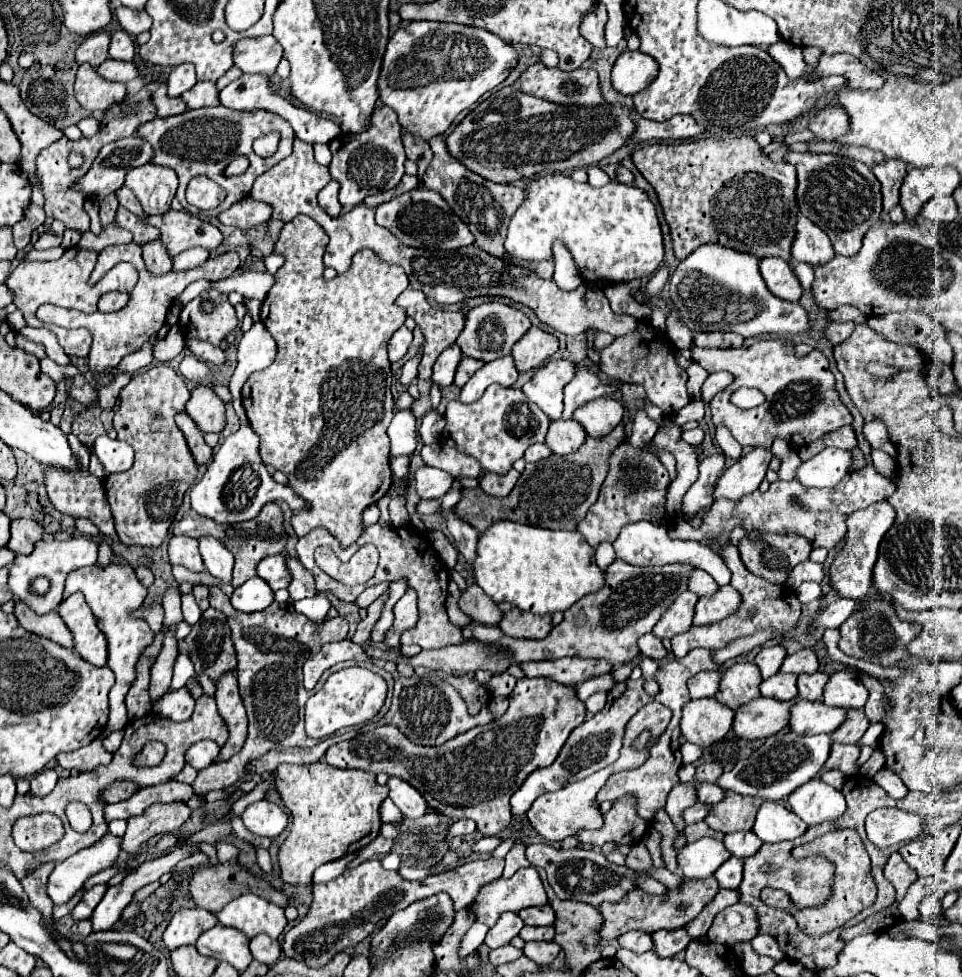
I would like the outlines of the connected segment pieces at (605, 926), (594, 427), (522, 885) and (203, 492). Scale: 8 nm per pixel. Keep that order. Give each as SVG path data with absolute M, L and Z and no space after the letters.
M715 877L683 879L683 883L679 887L667 889L663 895L647 893L641 887L631 889L629 893L625 893L625 897L621 901L599 905L599 913L603 917L603 923L599 925L597 933L601 935L601 939L609 941L609 939L619 939L629 929L641 929L641 931L647 931L647 933L655 933L659 929L685 927L687 923L691 923L701 913L701 909L707 903L713 901L717 891L719 891L719 883L717 883Z
M599 397L577 407L573 419L583 425L587 435L597 437L597 435L607 435L623 419L623 413L625 409L619 401Z
M529 867L517 871L511 879L499 877L491 883L481 885L477 897L473 899L471 909L477 921L485 923L487 927L493 927L499 915L505 911L519 913L525 907L545 903L547 895L539 879L539 873L533 867Z
M233 395L233 409L237 417L241 419L241 429L225 439L225 443L215 451L203 479L193 485L189 497L191 507L217 523L243 523L249 519L255 519L265 503L271 501L289 501L289 507L293 511L299 511L305 507L305 501L297 497L287 485L279 485L273 481L273 477L267 473L261 457L259 457L259 439L257 433L249 427L249 421L245 419L245 409L241 403L241 395Z

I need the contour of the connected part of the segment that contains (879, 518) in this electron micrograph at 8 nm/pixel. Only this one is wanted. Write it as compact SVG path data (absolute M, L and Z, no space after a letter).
M879 501L875 505L869 505L865 509L855 511L847 519L847 535L845 535L845 545L835 557L835 563L829 567L829 581L831 587L837 591L841 599L861 599L865 597L871 589L871 579L873 579L873 563L877 561L877 549L879 543L885 535L885 531L893 525L893 509L889 507L887 501Z

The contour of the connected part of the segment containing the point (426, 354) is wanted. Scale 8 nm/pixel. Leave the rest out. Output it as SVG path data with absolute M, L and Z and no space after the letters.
M405 289L397 299L395 299L397 307L403 307L407 311L407 315L411 319L415 319L417 327L421 329L423 337L425 337L425 347L423 347L423 359L419 363L419 377L421 379L429 379L431 377L431 367L435 363L435 359L455 343L455 339L459 337L459 333L465 327L465 313L461 311L443 311L443 309L435 309L427 303L423 291L415 291L415 289Z

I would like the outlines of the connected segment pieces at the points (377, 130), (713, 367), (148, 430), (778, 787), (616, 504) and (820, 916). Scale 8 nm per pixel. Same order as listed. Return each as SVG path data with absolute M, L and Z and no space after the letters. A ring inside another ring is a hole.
M379 105L373 109L369 131L341 133L329 143L329 149L333 153L329 173L341 185L339 203L343 207L355 207L367 195L377 195L393 189L405 175L407 157L401 143L401 125L397 121L397 113L387 105Z
M761 339L753 341L749 347L739 349L691 349L693 361L697 361L705 371L727 371L735 381L719 391L709 403L713 413L713 423L727 425L733 437L742 447L757 446L757 443L771 447L775 437L783 437L795 447L805 447L821 435L835 431L843 425L851 425L853 417L841 403L835 391L835 379L829 371L825 355L813 349L805 357L795 357L795 345L783 339ZM739 387L755 387L765 393L765 403L757 409L737 409L729 397Z
M157 365L157 367L151 367L147 371L133 375L133 379L121 389L113 425L117 431L117 439L129 443L135 449L135 463L127 473L109 475L105 479L105 491L107 491L107 501L111 505L111 511L113 511L117 535L121 543L127 547L143 547L143 549L159 547L169 533L169 527L175 519L177 509L181 507L185 491L195 481L197 465L193 461L193 455L189 455L187 451L189 447L185 443L185 437L175 425L175 415L185 411L185 403L189 401L189 397L191 397L191 391L187 389L183 377L177 375L167 365Z
M789 729L775 733L765 739L765 743L753 751L747 759L739 761L733 771L723 773L719 777L719 787L725 791L733 791L739 795L761 797L767 801L781 801L789 797L797 787L807 783L809 779L817 777L821 767L825 765L831 751L831 737L829 735L797 735Z
M623 441L609 457L609 471L605 483L599 491L599 499L589 509L587 517L577 523L577 531L587 539L587 543L597 549L599 543L613 543L619 535L619 529L635 521L665 521L671 525L671 515L665 511L667 487L671 479L665 465L647 449L633 447L629 441Z
M837 829L821 839L815 839L813 843L795 847L793 855L811 855L811 853L831 853L831 861L837 865L835 871L835 883L832 885L832 894L825 902L825 907L819 909L803 909L799 915L803 917L801 927L811 937L821 937L829 933L831 929L843 927L851 917L855 917L863 907L871 905L875 899L875 881L871 875L871 861L867 855L867 849L863 847L861 837L853 829Z

